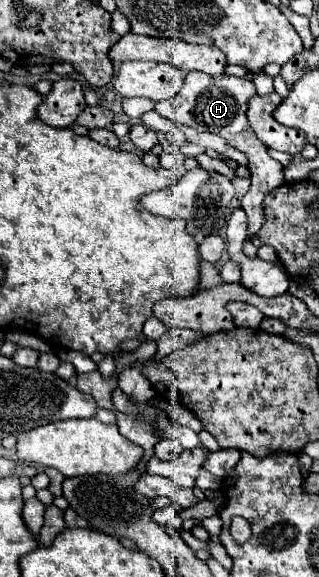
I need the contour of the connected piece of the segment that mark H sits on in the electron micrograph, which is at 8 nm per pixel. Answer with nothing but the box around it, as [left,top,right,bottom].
[154,71,284,237]

